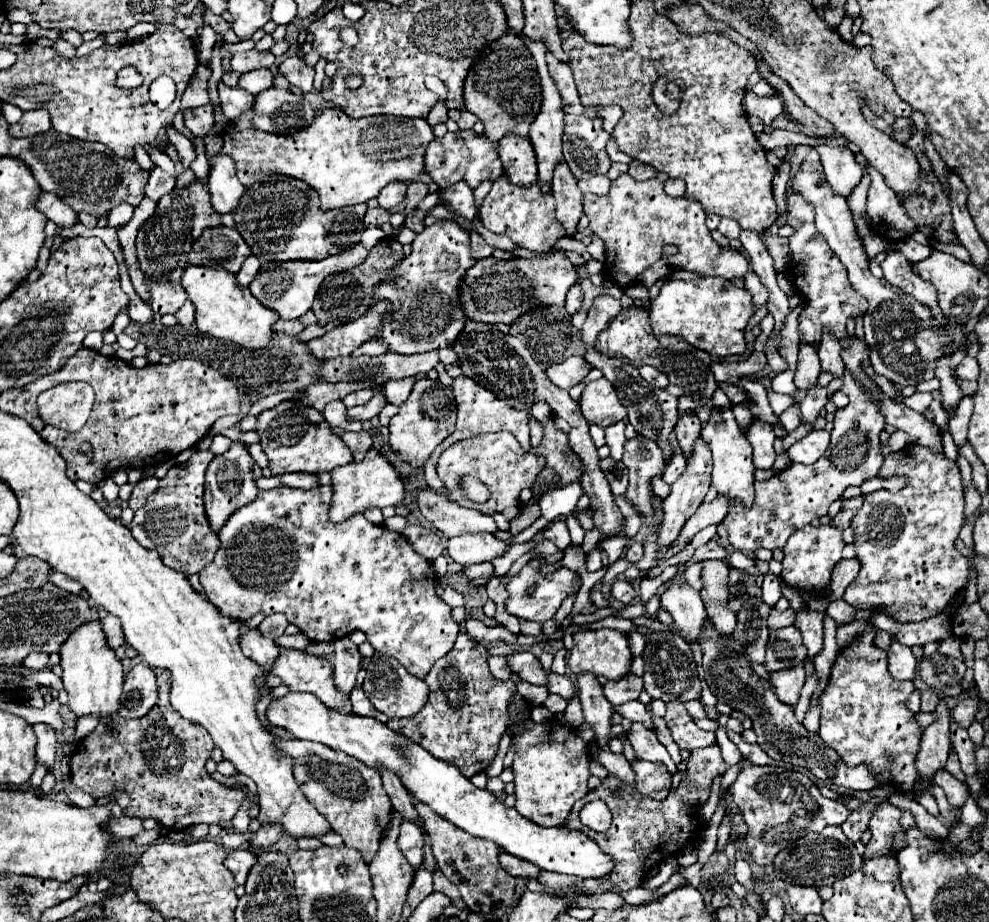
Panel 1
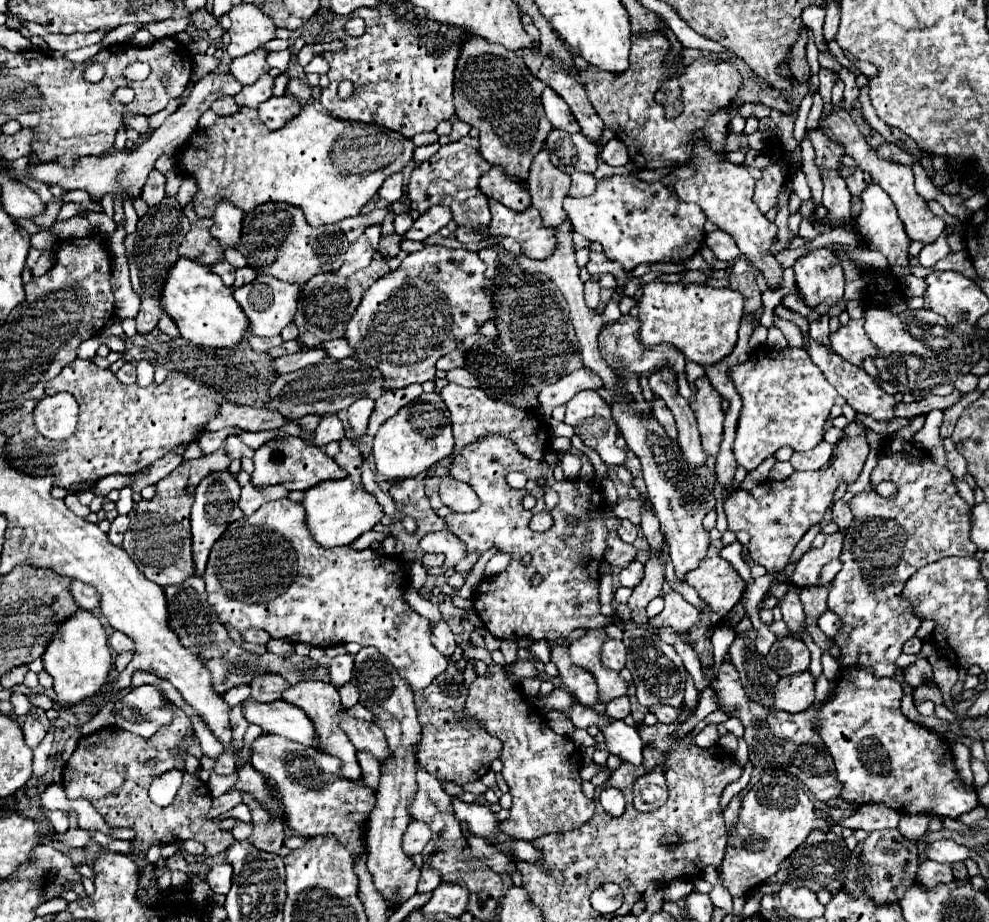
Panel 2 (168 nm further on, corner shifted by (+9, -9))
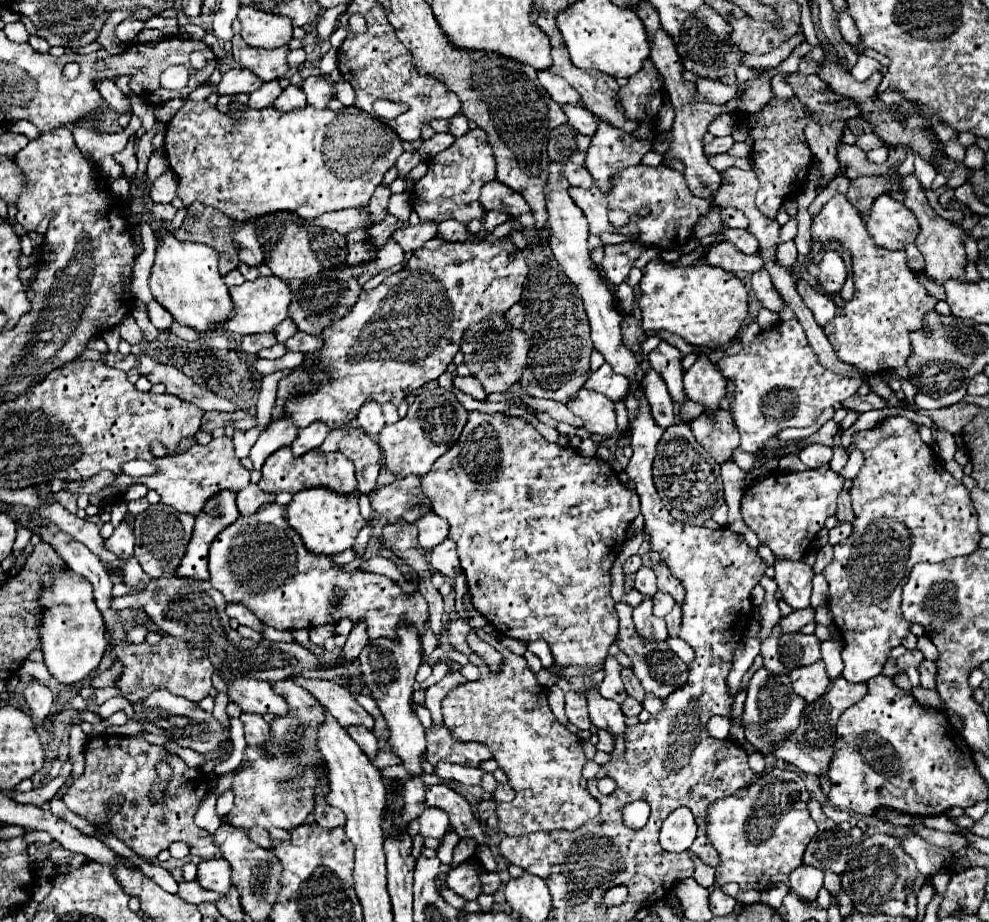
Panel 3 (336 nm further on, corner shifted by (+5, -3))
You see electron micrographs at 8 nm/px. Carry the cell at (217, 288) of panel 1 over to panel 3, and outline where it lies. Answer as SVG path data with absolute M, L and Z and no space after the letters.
M174 236L162 238L156 248L150 290L156 302L160 302L174 316L176 322L196 332L206 332L212 326L220 326L230 320L230 316L234 316L234 304L218 272L218 252L214 252L206 244L180 242Z

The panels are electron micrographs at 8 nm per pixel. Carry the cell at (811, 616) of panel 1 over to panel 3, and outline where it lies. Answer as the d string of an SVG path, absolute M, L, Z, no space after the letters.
M776 560L774 564L778 588L782 592L782 600L792 608L808 608L810 606L810 590L812 590L812 568L804 562Z

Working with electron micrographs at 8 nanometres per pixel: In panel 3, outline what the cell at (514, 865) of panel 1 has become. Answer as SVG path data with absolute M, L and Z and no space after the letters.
M428 786L426 788L426 804L442 808L448 812L452 828L458 832L460 838L472 838L478 846L488 844L488 836L480 824L480 820L474 818L474 810L468 804L468 800L448 786Z

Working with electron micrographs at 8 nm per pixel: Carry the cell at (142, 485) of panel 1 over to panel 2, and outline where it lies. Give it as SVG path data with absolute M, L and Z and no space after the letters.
M116 516L116 520L110 524L110 530L108 530L110 544L114 544L114 546L122 546L124 532L128 530L128 524L130 524L130 518L128 518L128 516Z

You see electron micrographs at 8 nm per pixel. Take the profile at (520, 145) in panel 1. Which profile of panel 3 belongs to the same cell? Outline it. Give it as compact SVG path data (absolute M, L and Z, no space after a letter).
M492 180L482 186L480 192L480 202L486 210L500 210L510 216L514 216L524 228L534 228L534 216L530 212L530 206L526 200L514 192L512 188L504 186L498 180Z

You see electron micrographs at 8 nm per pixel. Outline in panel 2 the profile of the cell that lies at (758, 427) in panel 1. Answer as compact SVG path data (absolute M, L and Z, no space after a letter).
M756 348L750 358L738 366L730 368L730 380L742 398L742 410L738 418L734 456L740 466L748 472L754 470L762 460L772 456L778 448L790 446L792 450L812 450L824 438L824 426L834 404L844 406L846 400L836 392L836 388L824 378L818 366L810 360L804 348Z

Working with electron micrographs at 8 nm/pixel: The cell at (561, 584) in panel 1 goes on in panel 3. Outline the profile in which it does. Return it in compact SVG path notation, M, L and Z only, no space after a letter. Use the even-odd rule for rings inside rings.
M470 412L466 428L462 430L462 436L458 438L458 444L446 452L446 456L440 456L438 462L434 462L434 468L422 476L422 490L432 502L432 510L448 520L450 524L450 538L458 546L458 558L460 566L468 578L468 592L472 596L474 608L488 620L492 626L510 638L522 640L522 642L532 642L532 640L546 640L552 648L554 660L558 666L580 666L580 668L592 668L592 666L602 666L608 648L612 640L618 634L618 616L614 612L614 600L610 596L610 568L612 562L616 560L616 554L626 542L626 528L630 522L640 514L640 500L636 492L630 492L616 476L612 466L600 458L584 458L576 454L572 448L562 448L558 444L550 444L544 440L544 436L528 424L524 418L514 418L506 416L502 412L494 414L482 414L482 412ZM570 506L580 506L580 516L572 518L568 514ZM488 558L496 558L496 562L488 562Z

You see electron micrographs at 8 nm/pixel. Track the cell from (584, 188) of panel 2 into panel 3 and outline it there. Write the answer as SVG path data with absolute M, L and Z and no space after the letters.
M564 164L562 172L564 172L564 176L568 178L570 186L578 186L578 188L586 188L586 190L594 186L594 180L592 180L592 176L590 176L590 172L588 172L586 166Z

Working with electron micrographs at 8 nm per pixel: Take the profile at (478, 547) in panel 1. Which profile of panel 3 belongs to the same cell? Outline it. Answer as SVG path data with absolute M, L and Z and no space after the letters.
M432 512L424 514L416 522L416 528L418 528L418 542L424 550L432 550L434 546L438 546L442 540L446 540L450 532L450 526L446 524L446 520L442 520L440 516Z

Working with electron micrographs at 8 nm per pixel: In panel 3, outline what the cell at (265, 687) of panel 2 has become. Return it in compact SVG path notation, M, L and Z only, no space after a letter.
M294 680L274 682L272 690L290 702L290 716L276 718L272 722L272 748L246 746L242 770L234 778L234 808L224 818L234 826L250 828L284 828L292 830L300 826L314 806L314 784L316 774L312 772L312 762L316 760L316 728L324 720L318 702L310 692L298 686Z

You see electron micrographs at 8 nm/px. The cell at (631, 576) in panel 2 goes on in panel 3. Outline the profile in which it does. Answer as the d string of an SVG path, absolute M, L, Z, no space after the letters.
M642 566L636 574L634 574L634 588L642 594L642 596L652 596L656 594L656 574L652 568Z

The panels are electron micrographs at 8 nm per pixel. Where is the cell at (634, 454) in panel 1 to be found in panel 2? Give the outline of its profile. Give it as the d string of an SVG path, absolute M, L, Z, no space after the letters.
M586 390L576 394L566 404L564 422L570 424L576 436L580 436L586 446L594 448L608 466L624 464L626 452L614 444L618 426L612 420L610 406L598 396L598 392Z

